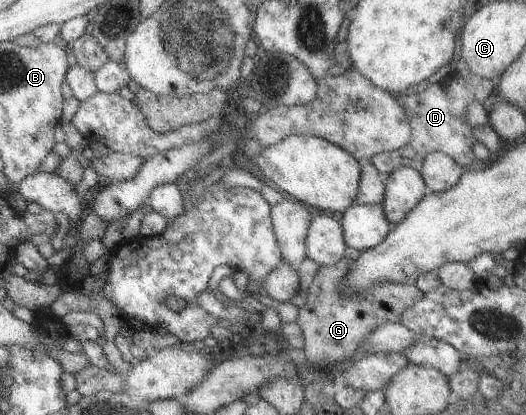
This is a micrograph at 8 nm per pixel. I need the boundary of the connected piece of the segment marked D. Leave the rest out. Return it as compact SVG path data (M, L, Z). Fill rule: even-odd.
M455 81L449 83L430 84L421 93L402 93L399 98L407 123L410 127L409 141L395 151L372 155L369 163L382 175L389 175L394 169L401 166L412 167L415 171L421 167L423 158L431 152L441 152L448 155L463 169L475 166L471 146L476 139L473 137L468 123L464 120L464 113L468 104L474 101L473 81Z

